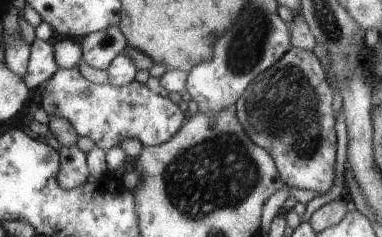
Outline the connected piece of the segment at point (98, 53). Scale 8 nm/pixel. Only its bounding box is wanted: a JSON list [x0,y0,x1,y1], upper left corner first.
[79,27,127,69]

